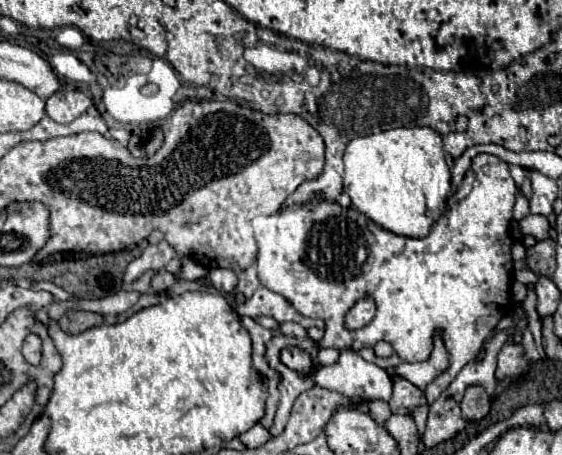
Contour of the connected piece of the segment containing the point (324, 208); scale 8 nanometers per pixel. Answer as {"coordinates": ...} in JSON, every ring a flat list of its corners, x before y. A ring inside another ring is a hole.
{"coordinates":[[477,154,465,172,461,186,447,200,445,210,425,238,393,234,375,222,371,222,369,228,369,218,365,214,357,212,353,206,343,208,337,202,329,202,321,194,281,206,275,214,269,214,269,206,265,204,263,210,249,220,251,234,257,244,257,256,253,262,257,264,259,282,271,292,287,298,299,314,321,318,325,322,325,336,319,342,321,348,331,346,359,352,363,348,373,348,379,340,385,340,393,346,401,360,423,362,433,350,433,336,439,334,451,354,451,366,445,374,441,374,441,380,433,380,425,388,427,402,433,404,433,400,447,390,459,370,477,356,485,338,495,330,511,304,513,238,509,234,509,226,513,222,515,194,517,186,509,174,509,164,493,154],[365,292,375,298,375,318,363,330,345,330,345,314,361,296,365,296]]}

